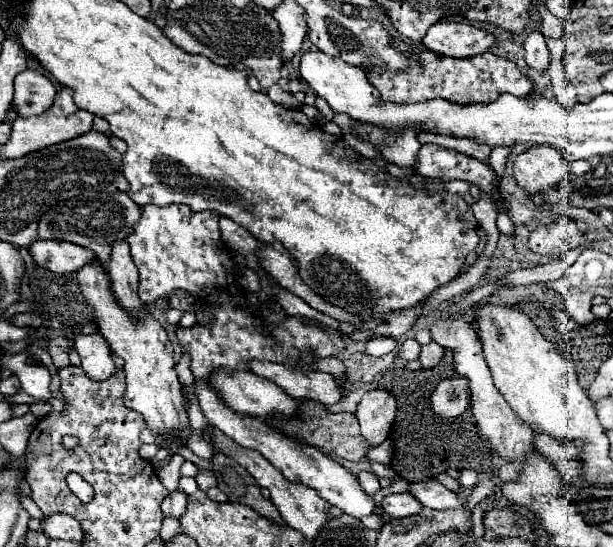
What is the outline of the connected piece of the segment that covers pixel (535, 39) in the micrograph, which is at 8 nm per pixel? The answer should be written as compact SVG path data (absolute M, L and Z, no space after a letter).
M534 31L528 35L526 43L524 43L524 51L526 51L526 63L528 67L536 69L536 71L546 71L548 69L548 63L550 63L550 51L546 47L546 41L544 37Z

